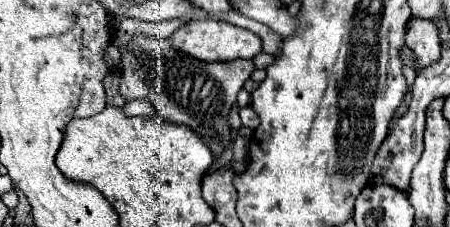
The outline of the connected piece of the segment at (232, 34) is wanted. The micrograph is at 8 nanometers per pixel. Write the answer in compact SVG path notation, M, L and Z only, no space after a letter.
M193 20L193 22L185 22L183 28L173 32L173 46L197 60L219 62L219 60L235 60L235 58L253 58L255 54L261 52L261 38L235 24L227 24L219 20Z

